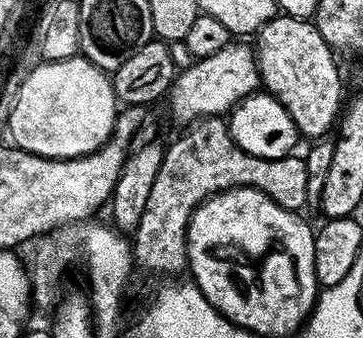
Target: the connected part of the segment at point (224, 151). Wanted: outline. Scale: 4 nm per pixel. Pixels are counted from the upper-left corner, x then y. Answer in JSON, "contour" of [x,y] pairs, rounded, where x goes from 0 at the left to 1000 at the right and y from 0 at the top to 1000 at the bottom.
{"contour":[[[565,343],[510,379],[518,382],[452,441],[444,500],[369,683],[372,778],[408,805],[496,805],[518,793],[523,645],[556,595],[603,568],[636,556],[708,556],[766,598],[766,609],[813,630],[848,604],[843,479],[824,459],[777,467],[691,462],[645,420],[631,358],[601,343]]]}

